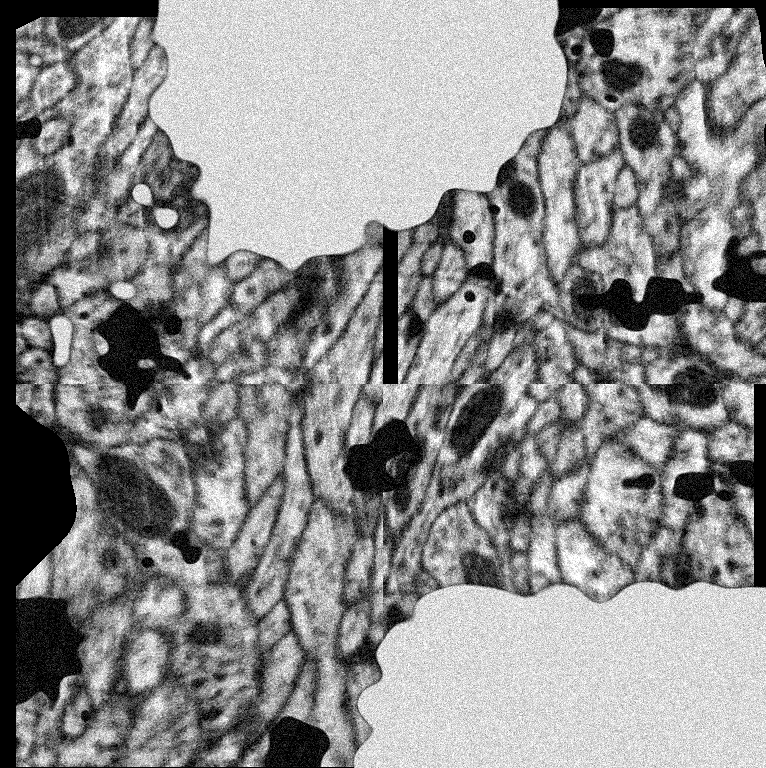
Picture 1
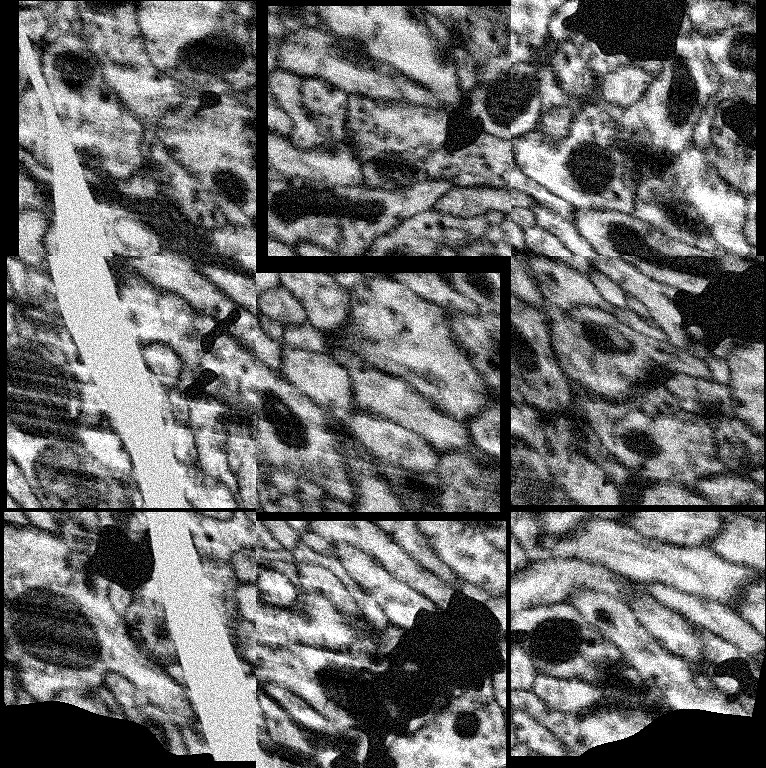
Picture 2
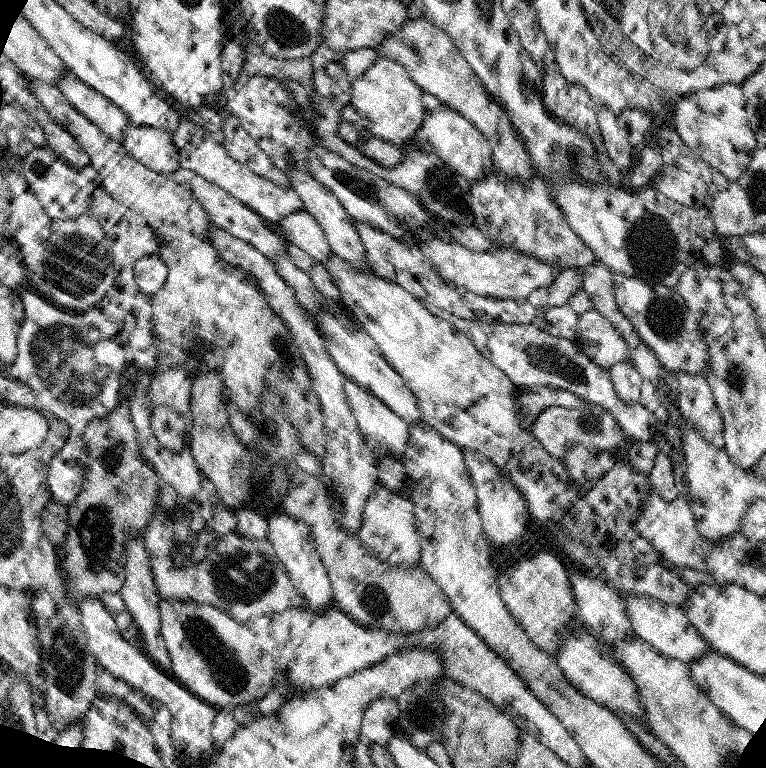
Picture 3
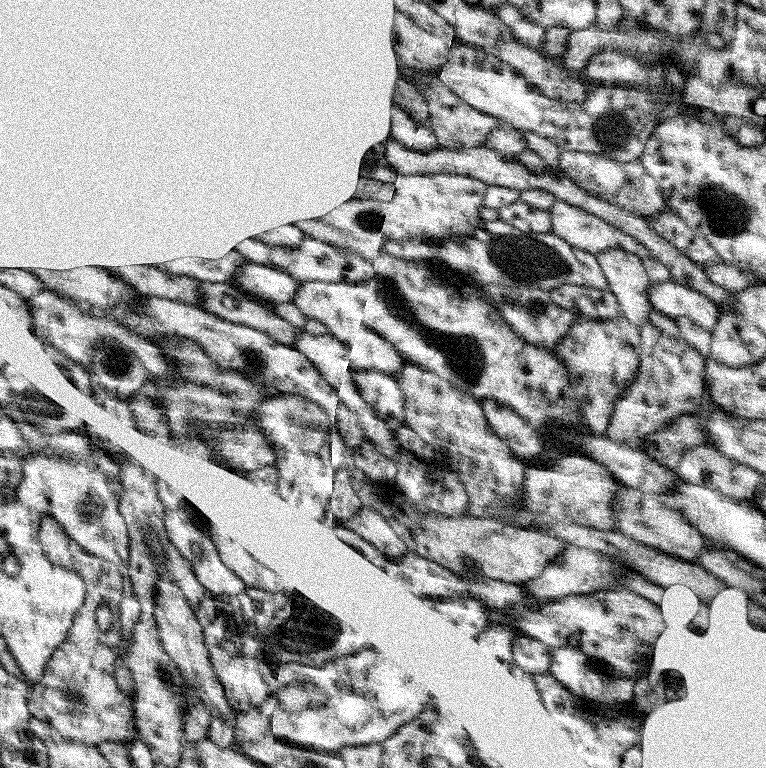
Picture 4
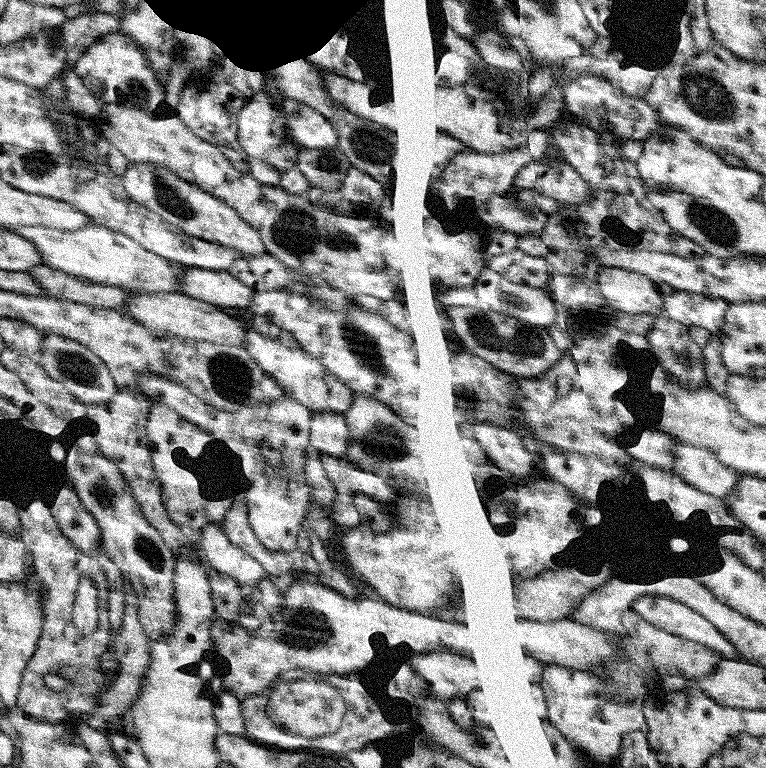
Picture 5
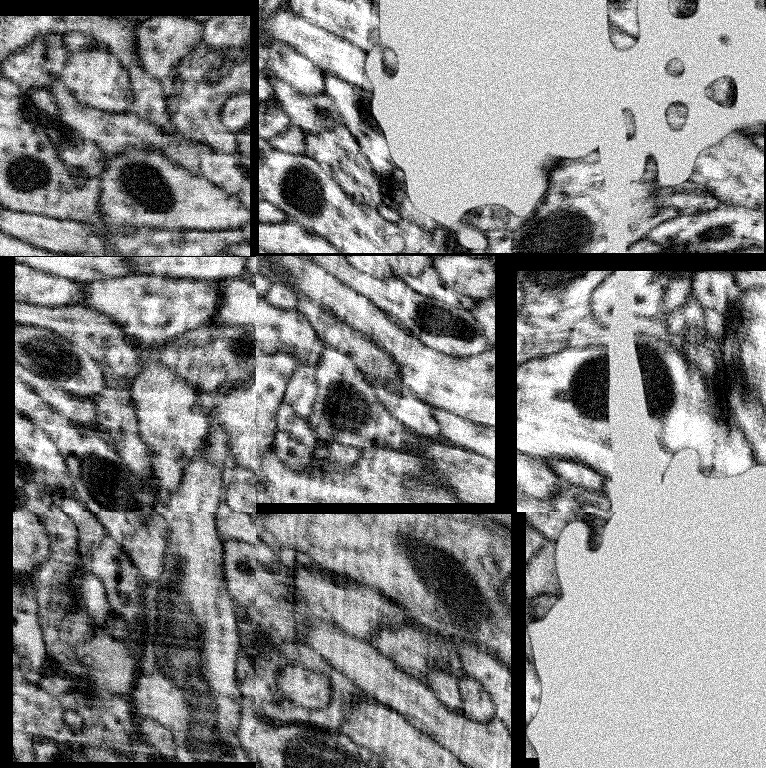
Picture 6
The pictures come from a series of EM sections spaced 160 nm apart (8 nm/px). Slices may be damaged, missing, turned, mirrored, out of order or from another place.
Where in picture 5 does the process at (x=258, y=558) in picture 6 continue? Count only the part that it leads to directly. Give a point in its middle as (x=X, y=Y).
(x=225, y=557)

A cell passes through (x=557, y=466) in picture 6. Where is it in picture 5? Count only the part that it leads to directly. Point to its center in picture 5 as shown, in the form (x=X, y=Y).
(x=654, y=448)

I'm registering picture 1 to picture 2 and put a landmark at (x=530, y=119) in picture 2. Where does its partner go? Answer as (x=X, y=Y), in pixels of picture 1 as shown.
(x=666, y=411)

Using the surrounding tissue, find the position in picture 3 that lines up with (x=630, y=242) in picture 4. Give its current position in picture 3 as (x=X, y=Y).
(x=637, y=363)

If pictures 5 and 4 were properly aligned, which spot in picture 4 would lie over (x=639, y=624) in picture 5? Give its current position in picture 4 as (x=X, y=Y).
(x=644, y=608)

